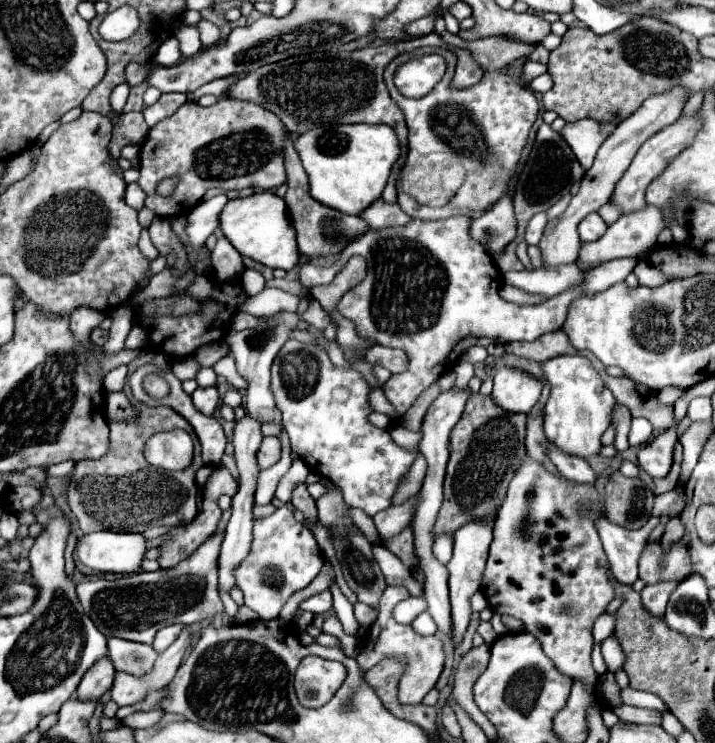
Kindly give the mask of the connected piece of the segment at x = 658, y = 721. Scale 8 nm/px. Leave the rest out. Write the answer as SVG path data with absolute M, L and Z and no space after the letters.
M620 705L612 709L620 721L624 723L646 723L646 725L662 725L662 713L652 711L652 709L640 709L640 707L630 707L630 705Z

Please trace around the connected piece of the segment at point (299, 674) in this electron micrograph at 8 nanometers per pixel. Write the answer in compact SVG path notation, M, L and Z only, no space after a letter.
M304 657L296 669L294 689L304 707L322 707L346 679L346 667L322 657Z

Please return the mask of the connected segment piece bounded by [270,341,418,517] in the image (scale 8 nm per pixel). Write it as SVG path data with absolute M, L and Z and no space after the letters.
M286 341L272 363L270 391L282 413L292 451L314 473L336 483L342 489L346 505L364 509L370 517L390 507L398 481L418 457L418 449L408 451L396 445L388 431L374 429L366 421L372 411L368 405L370 387L358 371L336 369L320 347Z

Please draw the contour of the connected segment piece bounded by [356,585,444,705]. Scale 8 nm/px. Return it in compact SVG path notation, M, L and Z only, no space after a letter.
M388 585L386 587L386 591L384 591L384 595L380 599L378 619L372 623L370 631L366 633L368 637L362 639L362 649L360 649L360 655L356 657L356 661L362 667L362 671L368 671L370 667L374 667L378 661L382 661L386 657L394 657L400 663L404 663L404 673L400 677L400 687L398 687L398 699L402 703L416 705L436 685L436 681L438 681L438 677L442 673L442 667L444 667L444 645L436 635L422 637L422 635L414 633L414 629L410 625L400 625L400 623L394 621L392 609L396 607L396 603L404 601L406 597L410 597L406 587L402 587L402 585L398 585L398 587Z

